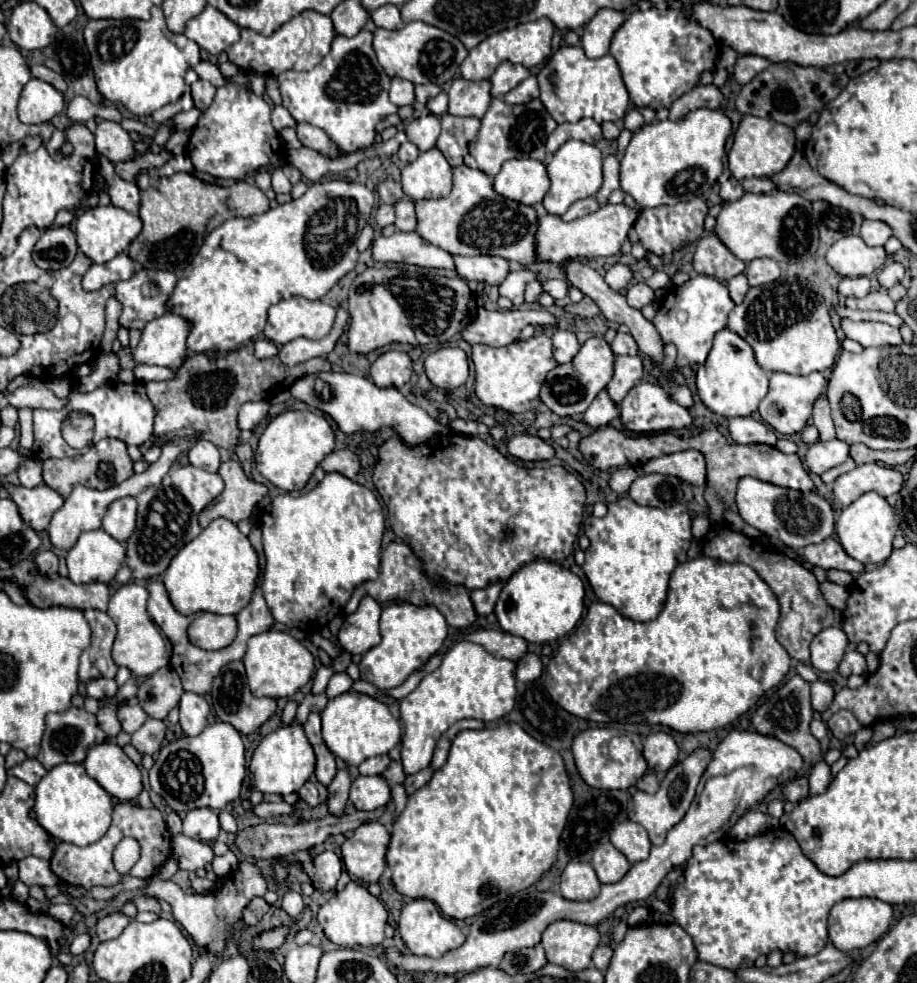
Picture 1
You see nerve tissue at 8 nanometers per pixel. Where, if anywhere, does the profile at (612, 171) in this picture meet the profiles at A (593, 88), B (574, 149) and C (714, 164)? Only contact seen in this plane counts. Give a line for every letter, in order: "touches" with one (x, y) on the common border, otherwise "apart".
A: apart
B: touches (602, 176)
C: touches (619, 174)

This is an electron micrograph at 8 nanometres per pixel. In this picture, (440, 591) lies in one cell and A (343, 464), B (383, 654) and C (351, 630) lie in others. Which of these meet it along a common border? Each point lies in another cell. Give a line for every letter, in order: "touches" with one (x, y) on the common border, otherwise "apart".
A: apart
B: touches (423, 605)
C: touches (361, 599)

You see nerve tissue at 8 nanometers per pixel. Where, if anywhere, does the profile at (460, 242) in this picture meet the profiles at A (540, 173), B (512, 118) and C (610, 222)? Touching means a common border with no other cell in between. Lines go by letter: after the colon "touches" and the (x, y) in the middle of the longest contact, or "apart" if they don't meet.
A: touches (507, 197)
B: touches (478, 169)
C: touches (536, 241)

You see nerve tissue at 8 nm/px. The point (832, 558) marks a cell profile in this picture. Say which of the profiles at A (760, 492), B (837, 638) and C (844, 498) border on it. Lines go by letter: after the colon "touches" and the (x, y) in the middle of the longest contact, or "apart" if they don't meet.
A: touches (816, 542)
B: apart
C: apart

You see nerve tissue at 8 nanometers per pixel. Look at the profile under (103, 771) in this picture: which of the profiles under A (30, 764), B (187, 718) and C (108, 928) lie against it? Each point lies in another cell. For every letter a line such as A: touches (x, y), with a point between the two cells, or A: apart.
A: apart
B: apart
C: apart

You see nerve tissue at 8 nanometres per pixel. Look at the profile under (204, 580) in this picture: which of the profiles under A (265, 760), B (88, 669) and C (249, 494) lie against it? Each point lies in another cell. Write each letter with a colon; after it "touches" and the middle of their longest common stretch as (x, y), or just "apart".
A: apart
B: apart
C: touches (219, 517)

